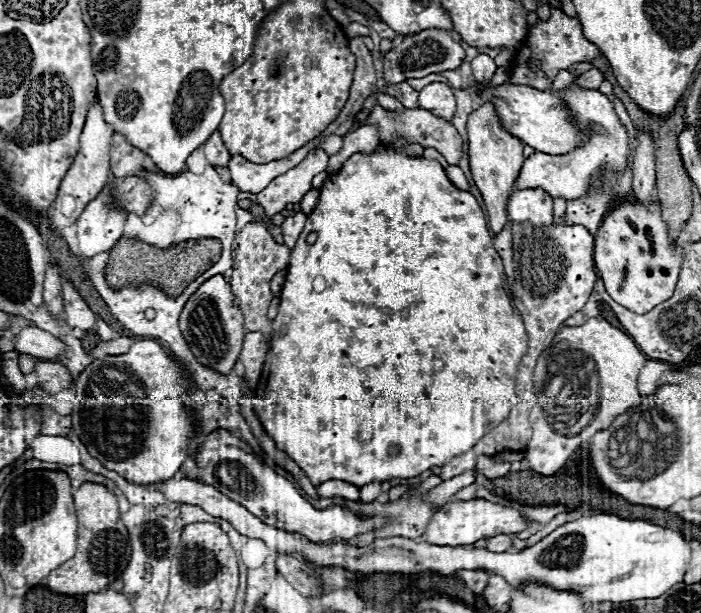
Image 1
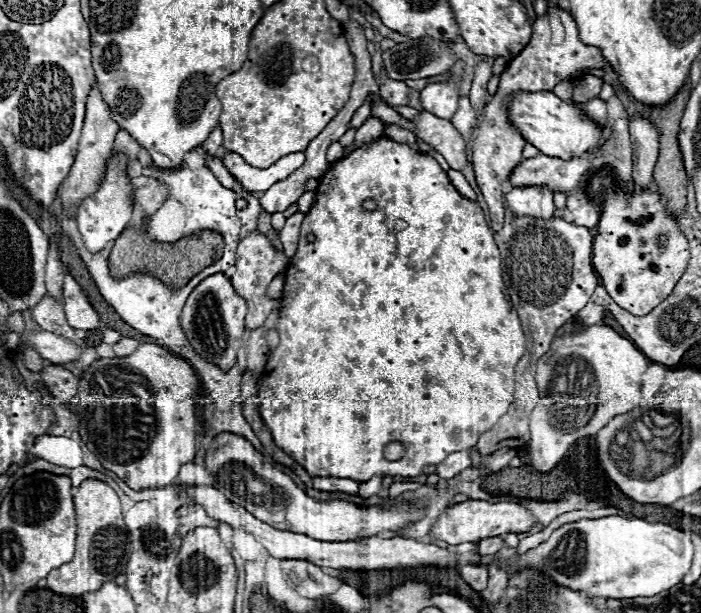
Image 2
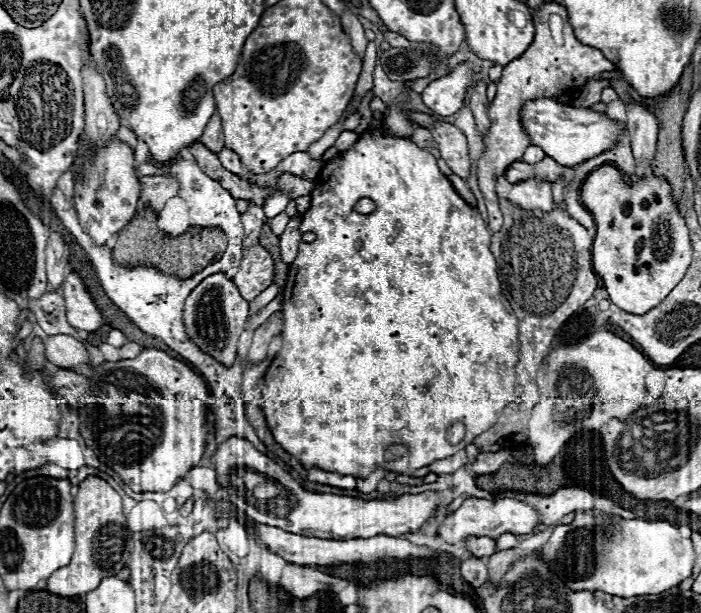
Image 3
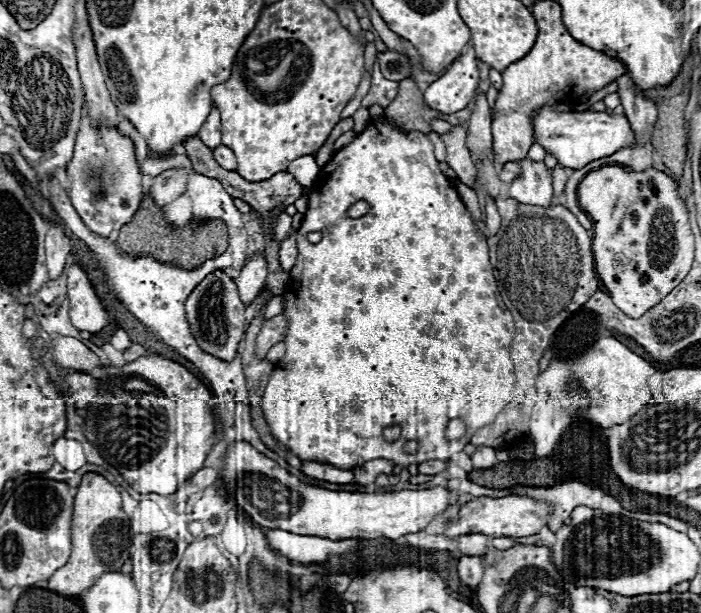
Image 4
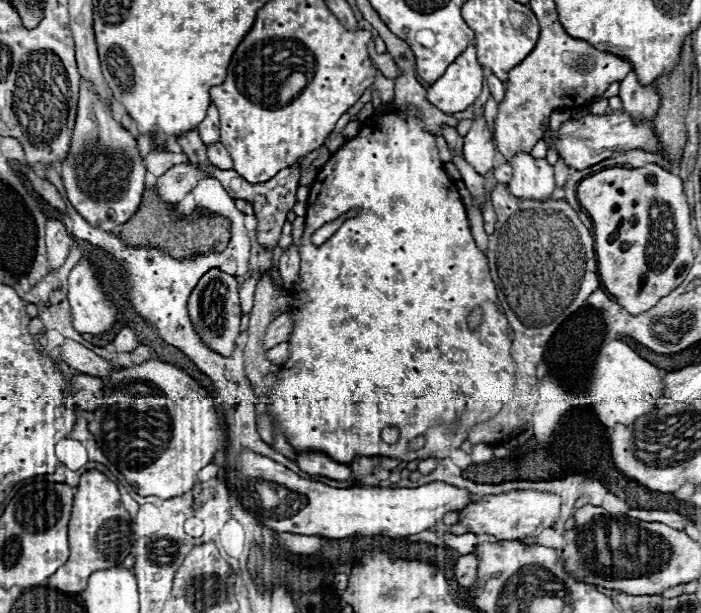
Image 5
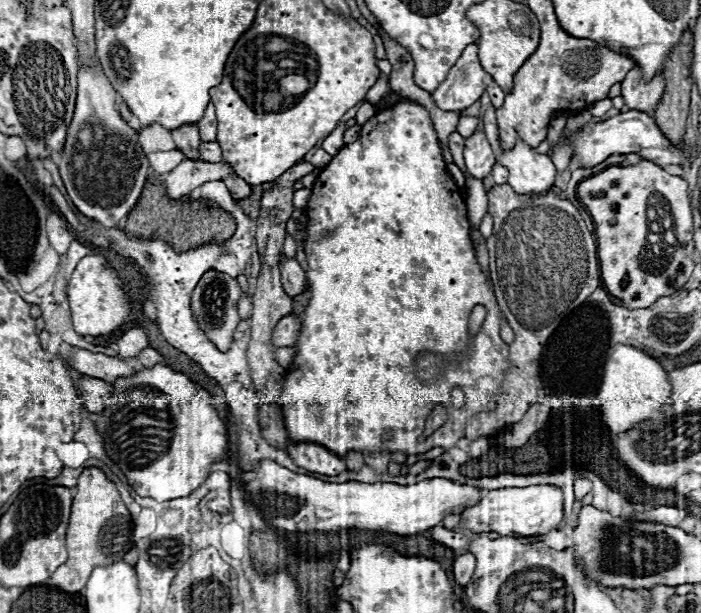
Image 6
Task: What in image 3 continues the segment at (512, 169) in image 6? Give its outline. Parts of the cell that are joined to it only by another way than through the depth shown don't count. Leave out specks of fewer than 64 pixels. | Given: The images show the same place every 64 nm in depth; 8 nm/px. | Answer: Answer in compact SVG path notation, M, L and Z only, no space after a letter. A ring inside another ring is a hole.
M524 180L512 186L508 200L526 210L542 210L550 212L554 208L552 202L552 184L546 180Z

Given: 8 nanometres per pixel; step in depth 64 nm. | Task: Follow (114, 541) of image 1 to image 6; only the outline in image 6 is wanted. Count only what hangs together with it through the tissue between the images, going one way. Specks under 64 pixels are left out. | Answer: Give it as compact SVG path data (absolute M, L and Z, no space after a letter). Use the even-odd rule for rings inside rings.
M84 468L76 484L70 524L66 532L68 560L48 578L48 584L66 592L78 592L88 582L92 568L120 560L134 546L134 526L114 482L100 468Z

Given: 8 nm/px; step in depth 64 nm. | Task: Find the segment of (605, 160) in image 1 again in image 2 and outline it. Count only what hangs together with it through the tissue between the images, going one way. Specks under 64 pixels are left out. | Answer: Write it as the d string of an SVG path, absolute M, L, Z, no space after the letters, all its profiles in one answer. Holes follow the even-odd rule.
M594 98L586 104L580 104L582 110L586 112L586 116L590 116L592 120L596 120L602 126L608 126L608 114L606 114L606 102L600 98ZM598 150L586 152L582 158L564 162L552 156L536 156L522 160L510 174L512 186L548 186L550 190L574 192L580 188L582 176L588 172L590 158Z

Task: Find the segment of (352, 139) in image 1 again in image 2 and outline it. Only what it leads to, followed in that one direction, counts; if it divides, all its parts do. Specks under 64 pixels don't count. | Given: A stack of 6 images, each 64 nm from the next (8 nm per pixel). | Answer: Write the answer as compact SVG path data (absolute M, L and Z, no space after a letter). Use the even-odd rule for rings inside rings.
M370 116L370 118L358 128L356 140L354 140L348 148L344 148L344 154L350 154L354 148L358 148L358 146L362 146L362 144L368 144L368 142L380 138L382 134L384 134L384 122L378 120L378 118L372 118L372 116Z

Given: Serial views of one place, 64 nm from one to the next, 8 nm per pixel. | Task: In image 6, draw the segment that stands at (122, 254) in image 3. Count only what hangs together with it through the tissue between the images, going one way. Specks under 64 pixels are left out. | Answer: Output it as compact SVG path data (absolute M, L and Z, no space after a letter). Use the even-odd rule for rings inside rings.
M148 178L138 204L128 214L124 230L134 238L160 238L172 244L176 250L188 250L212 240L228 240L236 232L236 220L208 200L194 200L190 204L186 196L172 200L166 194L164 182L158 178Z

